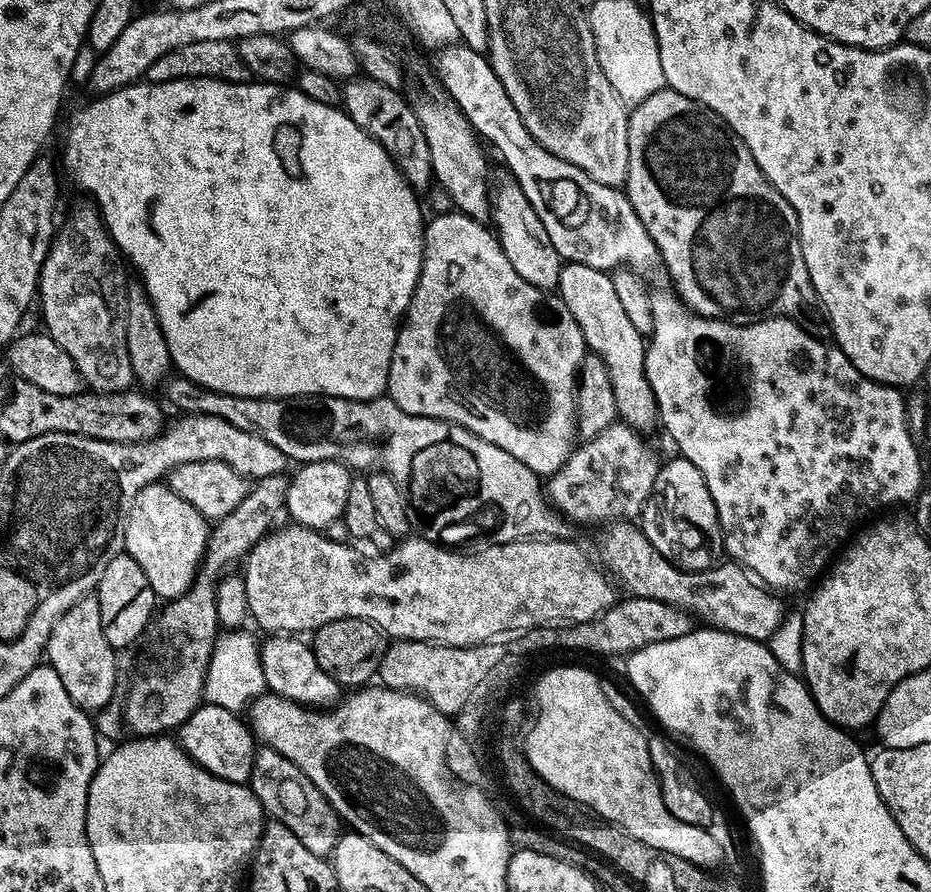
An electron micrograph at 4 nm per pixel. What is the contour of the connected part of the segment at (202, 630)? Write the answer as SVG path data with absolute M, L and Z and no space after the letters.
M284 472L257 481L249 489L246 498L226 518L211 527L200 569L186 594L165 603L159 609L154 628L160 631L160 636L168 647L168 657L161 664L146 665L144 673L133 682L132 689L124 700L122 719L133 737L158 736L179 730L186 718L190 718L190 714L194 714L194 710L200 707L204 700L208 663L212 651L216 649L218 629L221 627L215 606L215 590L221 576L236 561L243 561L247 557L275 525L274 520L278 514L285 511L289 482L289 475Z

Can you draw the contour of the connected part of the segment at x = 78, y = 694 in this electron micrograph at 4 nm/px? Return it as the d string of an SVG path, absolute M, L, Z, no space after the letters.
M94 594L82 597L70 610L54 622L46 649L47 667L53 668L66 686L66 694L79 708L89 714L99 713L113 703L112 695L116 692L116 656L117 649L106 642L102 634L102 610Z

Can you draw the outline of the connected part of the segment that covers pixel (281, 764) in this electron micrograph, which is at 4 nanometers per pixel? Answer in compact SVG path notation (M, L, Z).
M257 747L250 787L265 813L275 823L286 826L286 830L290 830L290 834L294 834L294 838L298 838L298 842L310 850L310 854L331 857L342 831L341 818L329 800L320 793L318 786L314 786L314 782L310 782L310 778L306 778L306 774L302 774L294 762L290 762L290 758L278 754L278 750L273 748Z

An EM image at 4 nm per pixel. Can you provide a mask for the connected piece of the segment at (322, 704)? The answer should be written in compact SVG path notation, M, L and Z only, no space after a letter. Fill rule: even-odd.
M272 634L261 641L260 661L265 687L275 696L309 707L327 710L342 698L342 688L318 666L311 645L292 634Z

